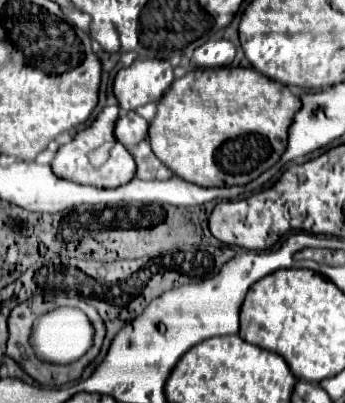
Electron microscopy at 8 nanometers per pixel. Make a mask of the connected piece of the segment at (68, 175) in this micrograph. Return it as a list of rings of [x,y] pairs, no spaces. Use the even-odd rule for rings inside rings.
[[[101,114],[89,128],[77,132],[71,142],[59,146],[55,158],[51,160],[53,172],[63,180],[71,180],[77,184],[89,184],[89,186],[101,186],[101,188],[117,188],[117,186],[127,184],[135,176],[135,160],[129,154],[129,150],[113,138],[115,118],[117,118],[117,114],[113,114],[113,118],[111,118],[111,114],[107,114],[107,116]],[[101,148],[109,148],[107,156],[105,156],[105,160],[95,162],[93,154]]]

